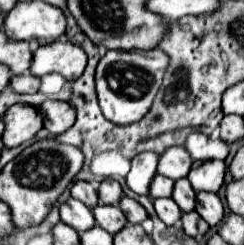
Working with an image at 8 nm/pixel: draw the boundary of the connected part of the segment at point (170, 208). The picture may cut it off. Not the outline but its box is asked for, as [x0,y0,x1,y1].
[154,199,182,225]

